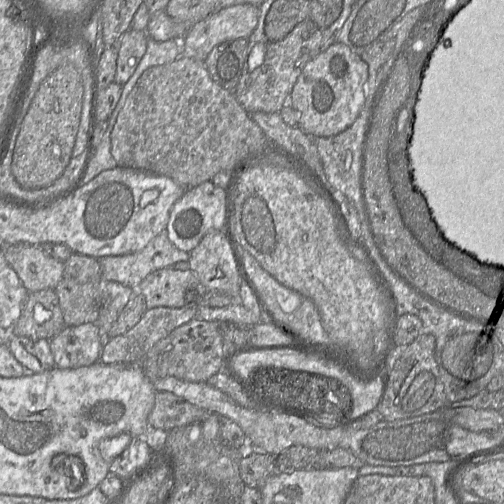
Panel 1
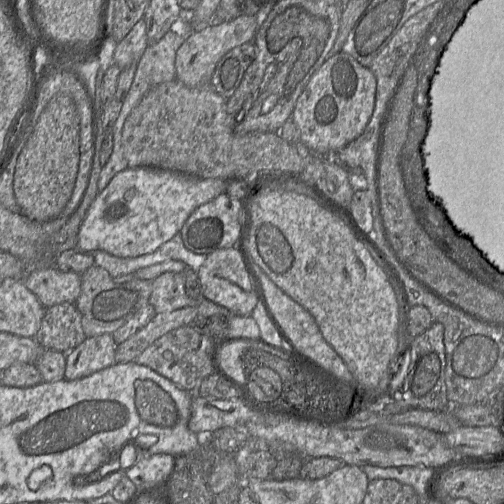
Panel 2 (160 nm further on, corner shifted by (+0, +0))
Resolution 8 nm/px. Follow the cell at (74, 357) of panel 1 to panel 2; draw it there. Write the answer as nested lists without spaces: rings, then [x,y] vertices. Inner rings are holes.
[[[111,334],[87,337],[66,354],[65,379],[83,378],[115,364],[116,347]]]

